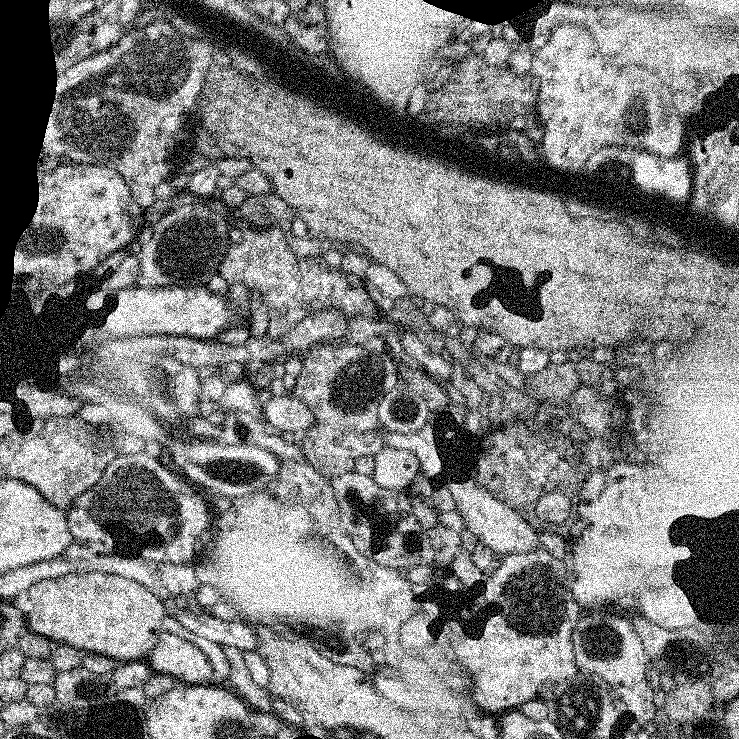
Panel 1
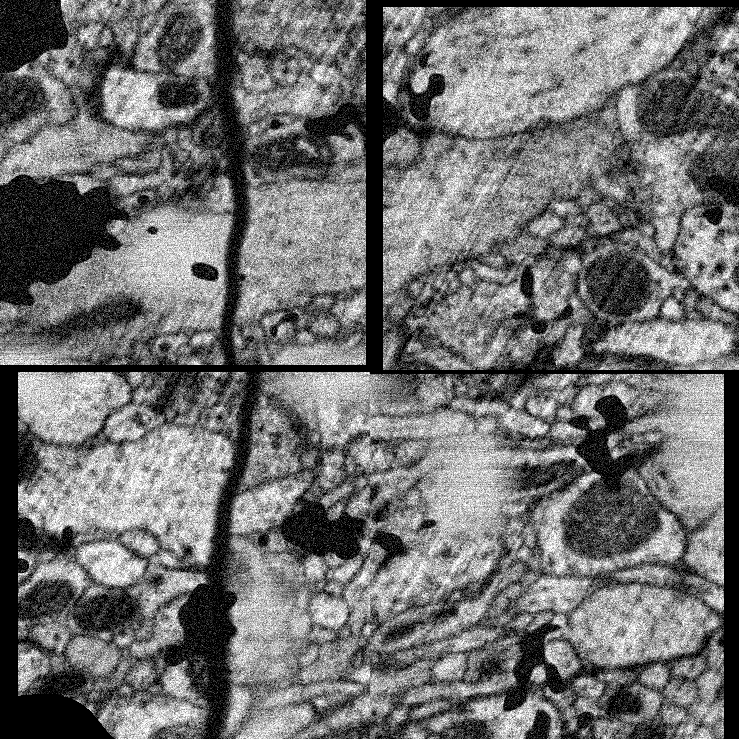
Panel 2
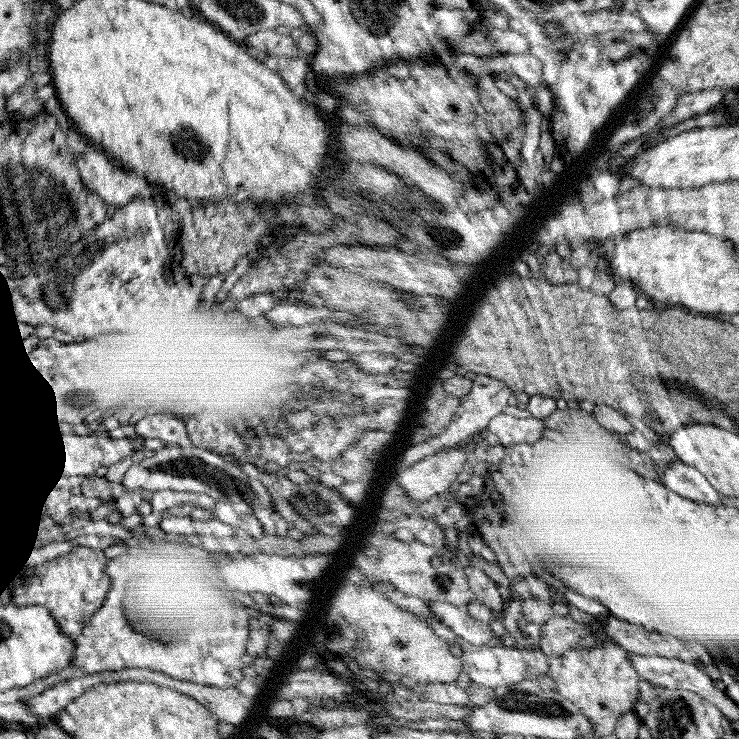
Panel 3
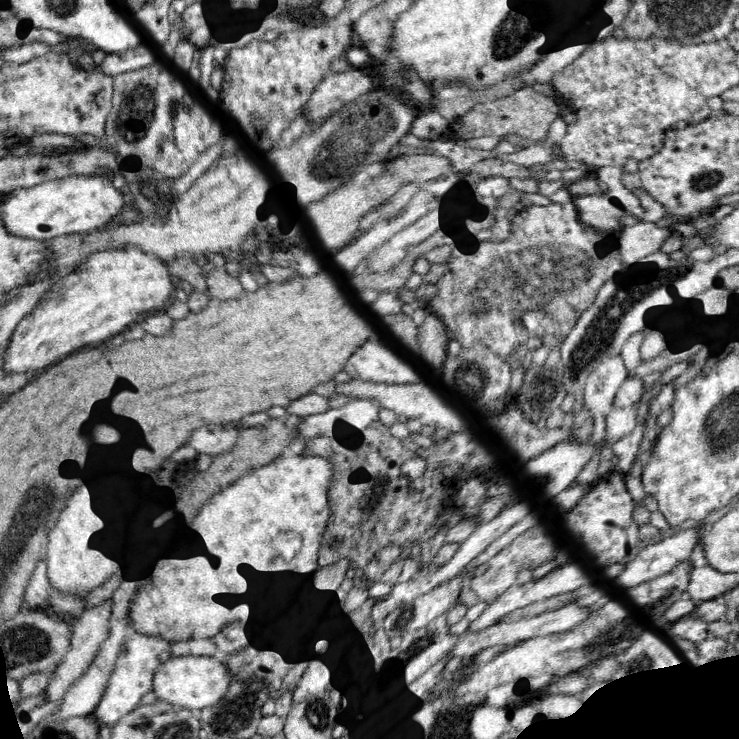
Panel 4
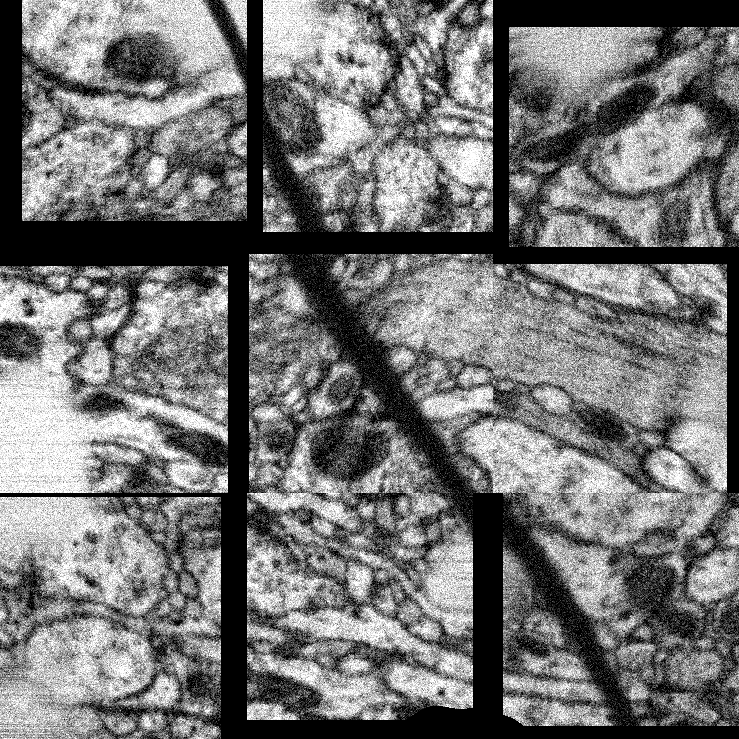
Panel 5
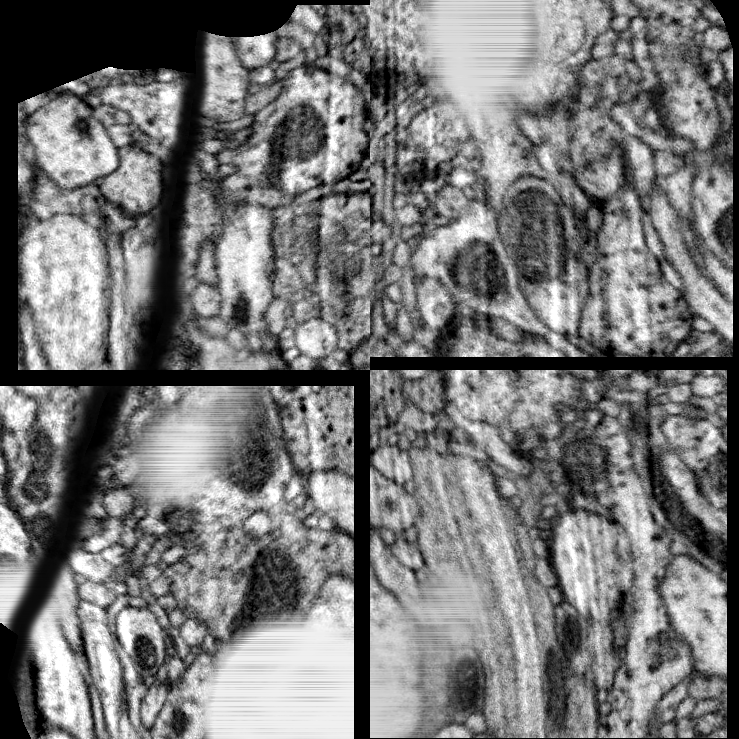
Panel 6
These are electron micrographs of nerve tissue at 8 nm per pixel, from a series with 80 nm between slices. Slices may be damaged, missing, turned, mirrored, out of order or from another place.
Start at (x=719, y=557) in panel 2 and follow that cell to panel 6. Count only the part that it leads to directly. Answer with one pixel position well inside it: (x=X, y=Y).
(x=74, y=151)

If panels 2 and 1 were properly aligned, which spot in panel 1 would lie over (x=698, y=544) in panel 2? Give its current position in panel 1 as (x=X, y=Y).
(x=45, y=521)

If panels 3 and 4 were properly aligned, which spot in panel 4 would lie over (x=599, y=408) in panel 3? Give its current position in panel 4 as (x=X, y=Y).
(x=225, y=425)

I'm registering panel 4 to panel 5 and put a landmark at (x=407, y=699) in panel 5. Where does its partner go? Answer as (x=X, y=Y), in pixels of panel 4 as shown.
(x=477, y=681)

